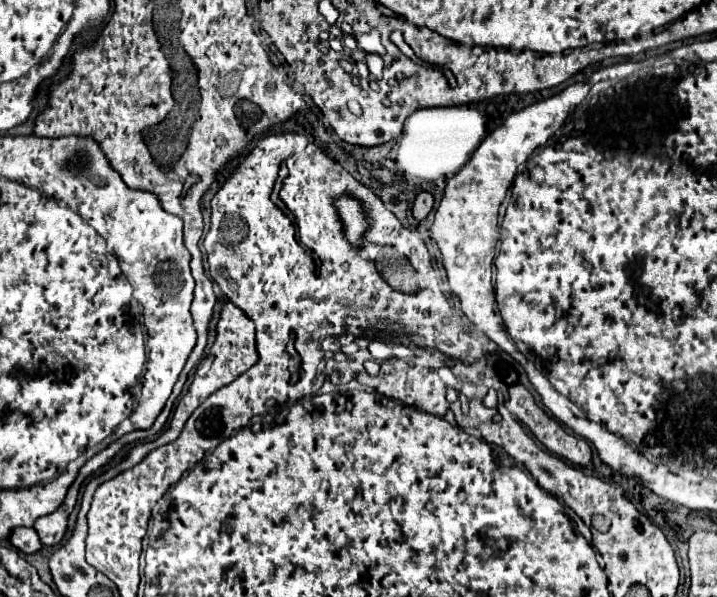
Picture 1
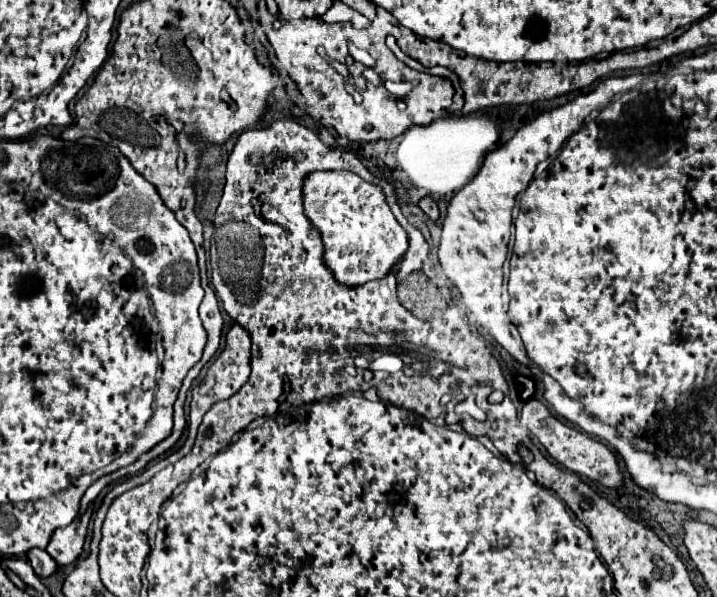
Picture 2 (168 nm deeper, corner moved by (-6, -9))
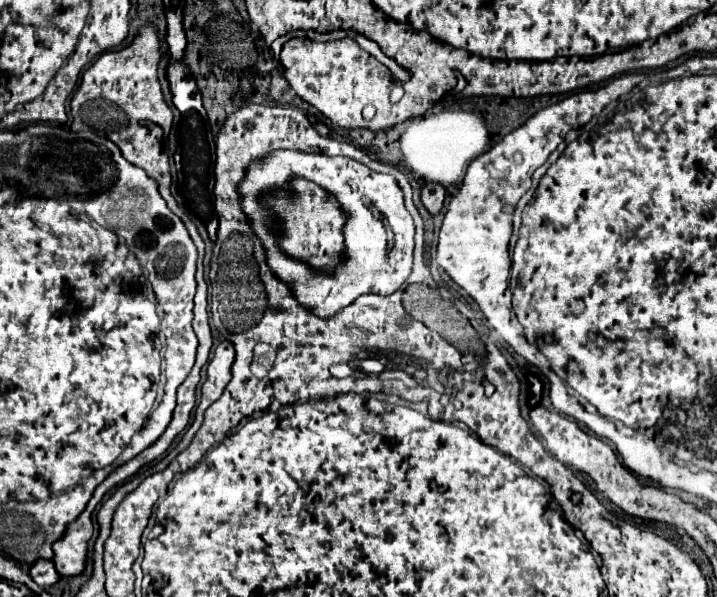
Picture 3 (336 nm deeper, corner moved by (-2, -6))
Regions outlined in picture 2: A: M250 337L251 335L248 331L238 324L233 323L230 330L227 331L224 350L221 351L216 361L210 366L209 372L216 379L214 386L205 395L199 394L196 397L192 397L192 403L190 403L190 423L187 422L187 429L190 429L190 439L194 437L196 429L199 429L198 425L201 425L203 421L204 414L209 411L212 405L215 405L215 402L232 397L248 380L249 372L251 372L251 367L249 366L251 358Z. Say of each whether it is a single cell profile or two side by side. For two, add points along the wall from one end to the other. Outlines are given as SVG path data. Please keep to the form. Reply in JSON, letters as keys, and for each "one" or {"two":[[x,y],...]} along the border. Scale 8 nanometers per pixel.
{"A":"one"}

